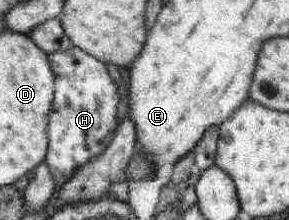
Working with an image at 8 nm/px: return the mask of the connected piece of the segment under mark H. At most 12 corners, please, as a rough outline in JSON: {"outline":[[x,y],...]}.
{"outline":[[48,53],[57,184],[103,154],[123,100],[106,63]]}

